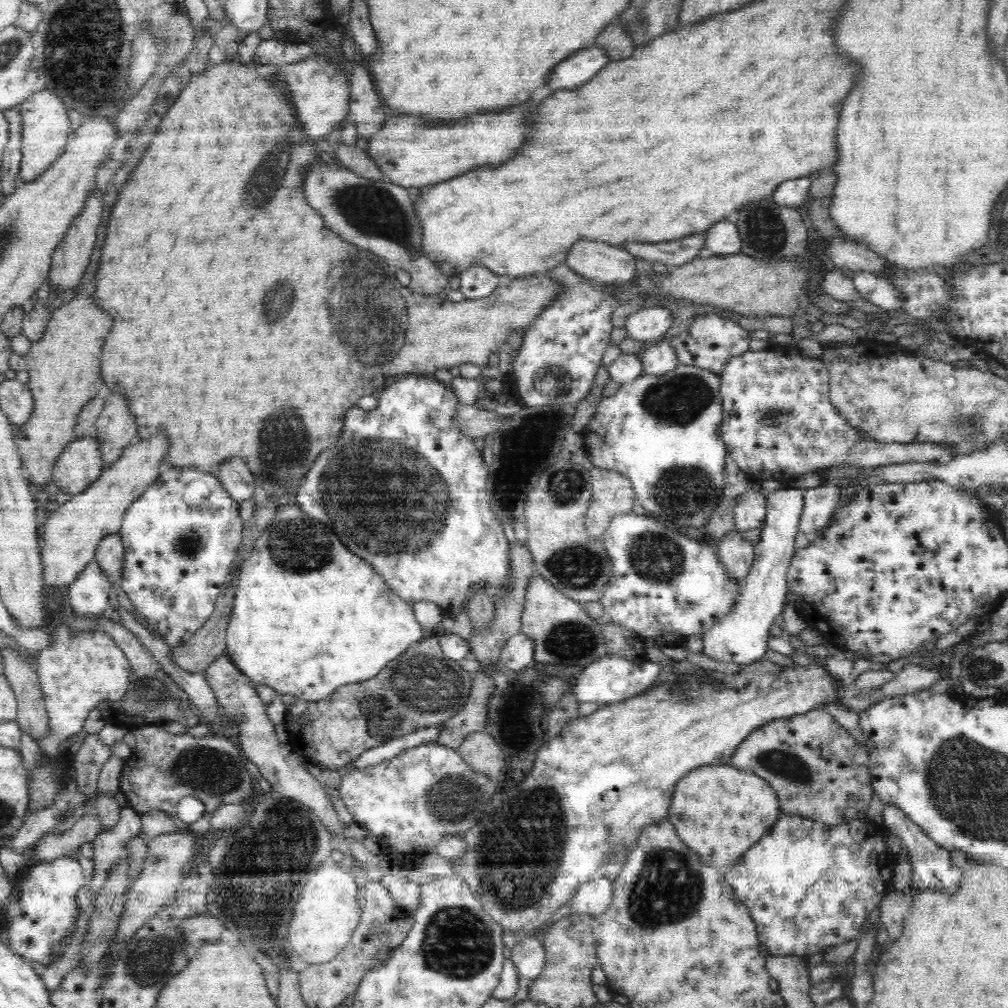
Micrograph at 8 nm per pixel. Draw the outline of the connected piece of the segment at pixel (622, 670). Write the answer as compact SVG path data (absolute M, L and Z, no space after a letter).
M604 655L600 660L592 662L583 668L571 685L570 693L579 704L595 702L599 705L608 705L622 701L646 691L658 678L663 666L649 659L632 662L618 655Z

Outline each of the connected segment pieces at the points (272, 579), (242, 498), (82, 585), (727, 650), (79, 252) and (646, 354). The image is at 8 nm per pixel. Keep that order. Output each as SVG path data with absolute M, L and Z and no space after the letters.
M288 504L278 507L271 523L266 530L258 537L252 553L246 559L240 569L240 575L235 579L237 590L234 600L234 610L227 626L226 634L226 655L230 662L253 682L270 686L277 693L278 697L284 694L291 694L296 699L307 700L308 702L318 702L336 692L342 684L354 684L354 682L364 682L381 670L397 656L408 651L413 645L422 640L423 628L416 621L413 604L406 603L400 596L394 595L392 589L384 583L384 578L380 577L376 571L359 556L352 554L344 544L324 526L319 520L308 516L298 504Z
M232 458L220 468L218 480L222 482L223 487L228 494L235 499L238 504L254 498L256 490L256 480L252 478L250 470L246 468L242 458Z
M92 560L84 571L70 584L68 596L70 608L76 616L102 617L110 608L109 596L113 591L113 584L102 573L97 560Z
M798 487L781 488L766 496L767 515L762 524L761 538L754 546L754 560L750 572L744 578L737 604L729 616L720 618L703 635L702 654L720 662L752 664L763 658L768 649L770 628L776 626L776 616L784 610L788 587L790 562L795 554L794 540L798 532L804 497Z
M94 189L84 203L83 211L74 217L73 223L70 224L66 236L62 238L62 242L57 244L51 256L51 269L49 272L50 290L56 290L58 294L61 292L71 292L77 287L80 279L86 272L86 267L90 262L94 243L96 242L100 218L102 216L102 196L100 191Z
M657 340L645 347L640 353L643 375L662 376L680 365L676 349L669 340Z

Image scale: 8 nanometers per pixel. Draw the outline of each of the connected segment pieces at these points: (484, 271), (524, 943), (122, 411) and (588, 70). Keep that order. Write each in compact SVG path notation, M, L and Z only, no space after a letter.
M474 264L458 274L460 278L459 290L466 300L476 300L490 296L496 288L507 285L510 278L494 274L485 266Z
M527 937L518 941L507 956L514 963L522 980L534 982L542 972L546 962L544 945L541 937Z
M108 396L106 406L95 422L92 431L98 439L99 453L106 468L120 458L122 451L139 441L136 418L128 410L128 402L122 396Z
M596 44L576 50L568 58L558 62L554 72L546 80L544 94L579 87L580 84L592 80L610 61L606 51Z

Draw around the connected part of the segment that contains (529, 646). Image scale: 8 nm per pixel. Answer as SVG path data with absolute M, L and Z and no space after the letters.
M519 632L510 638L500 655L501 666L509 671L522 671L524 668L533 667L534 643L530 637Z

